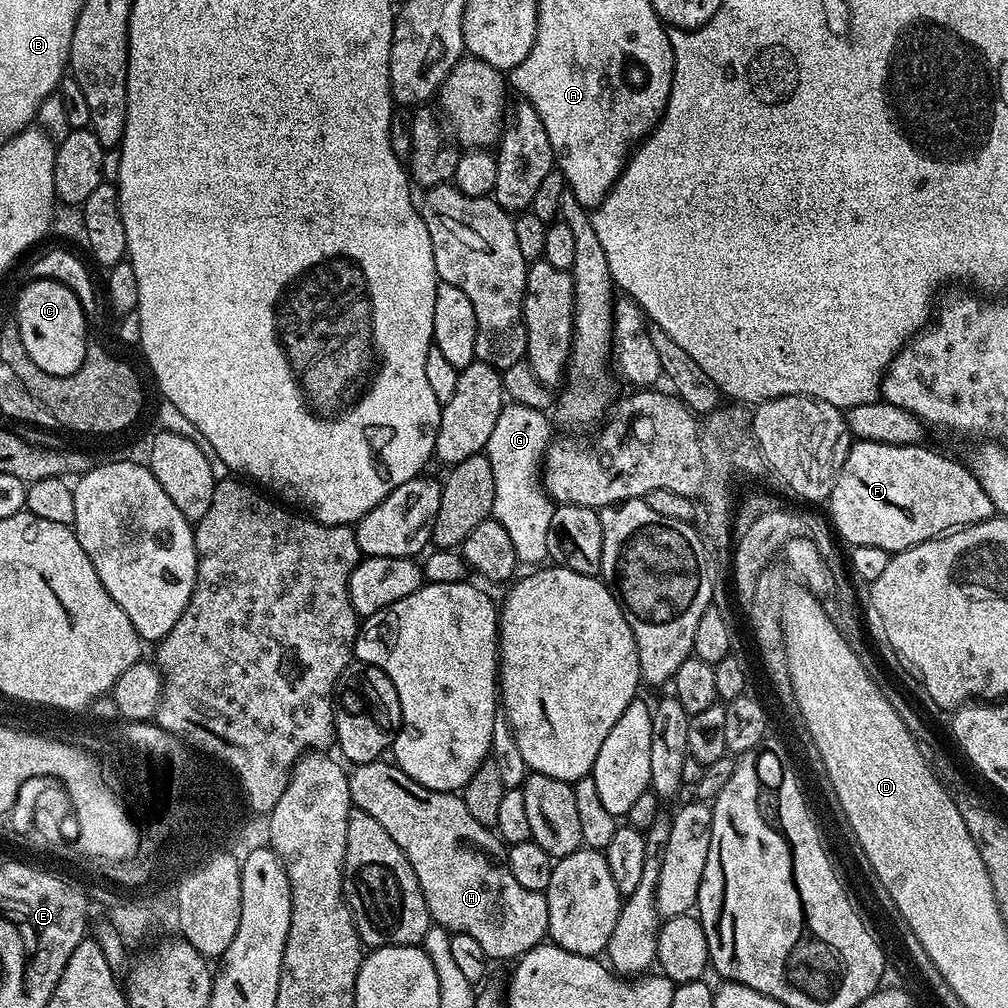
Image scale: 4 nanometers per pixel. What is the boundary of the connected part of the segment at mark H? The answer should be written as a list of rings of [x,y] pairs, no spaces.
[[[384,758],[371,760],[369,764],[355,765],[348,777],[348,785],[350,786],[350,798],[353,805],[359,811],[370,814],[370,818],[374,818],[374,822],[378,822],[378,826],[382,826],[382,830],[386,830],[386,834],[390,834],[390,838],[394,838],[396,845],[406,854],[406,858],[410,862],[410,866],[414,870],[414,874],[424,891],[424,897],[428,903],[428,913],[431,914],[433,921],[437,925],[441,924],[442,927],[449,928],[449,933],[452,934],[457,932],[470,934],[470,938],[474,938],[480,943],[482,950],[488,955],[489,961],[492,962],[496,962],[496,960],[515,961],[517,958],[526,955],[531,948],[545,943],[546,937],[550,932],[550,913],[548,911],[547,895],[542,892],[535,892],[534,890],[526,890],[519,884],[518,878],[514,878],[514,874],[508,869],[506,848],[499,835],[491,827],[480,825],[474,820],[473,815],[466,808],[463,795],[456,792],[435,792],[430,790],[426,786],[414,782],[414,778],[410,778],[402,769],[396,767],[395,763],[389,762]]]

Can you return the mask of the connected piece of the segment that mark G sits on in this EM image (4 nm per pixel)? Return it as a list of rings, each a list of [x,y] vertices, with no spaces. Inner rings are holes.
[[[505,403],[498,414],[498,422],[494,422],[494,430],[490,430],[486,449],[490,470],[494,470],[491,519],[506,526],[506,534],[510,534],[510,542],[514,542],[516,558],[521,565],[540,566],[549,559],[546,533],[550,531],[554,501],[542,483],[542,461],[554,433],[546,416],[543,411],[526,405]]]

